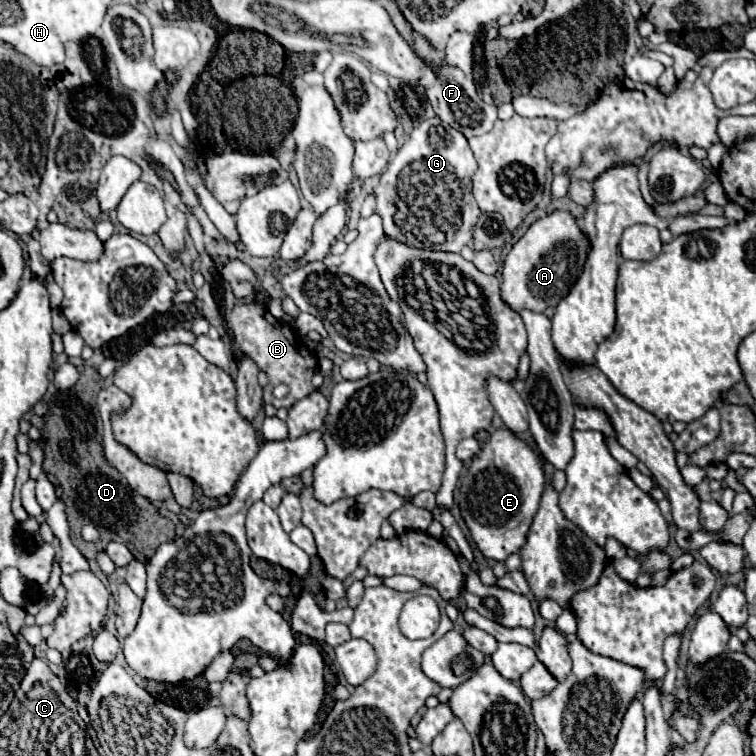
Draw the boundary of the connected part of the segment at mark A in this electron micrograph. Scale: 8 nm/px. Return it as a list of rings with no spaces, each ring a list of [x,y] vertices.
[[[557,209],[537,219],[505,257],[501,279],[503,301],[515,311],[545,311],[551,305],[555,307],[581,277],[589,251],[591,241],[569,211]]]

